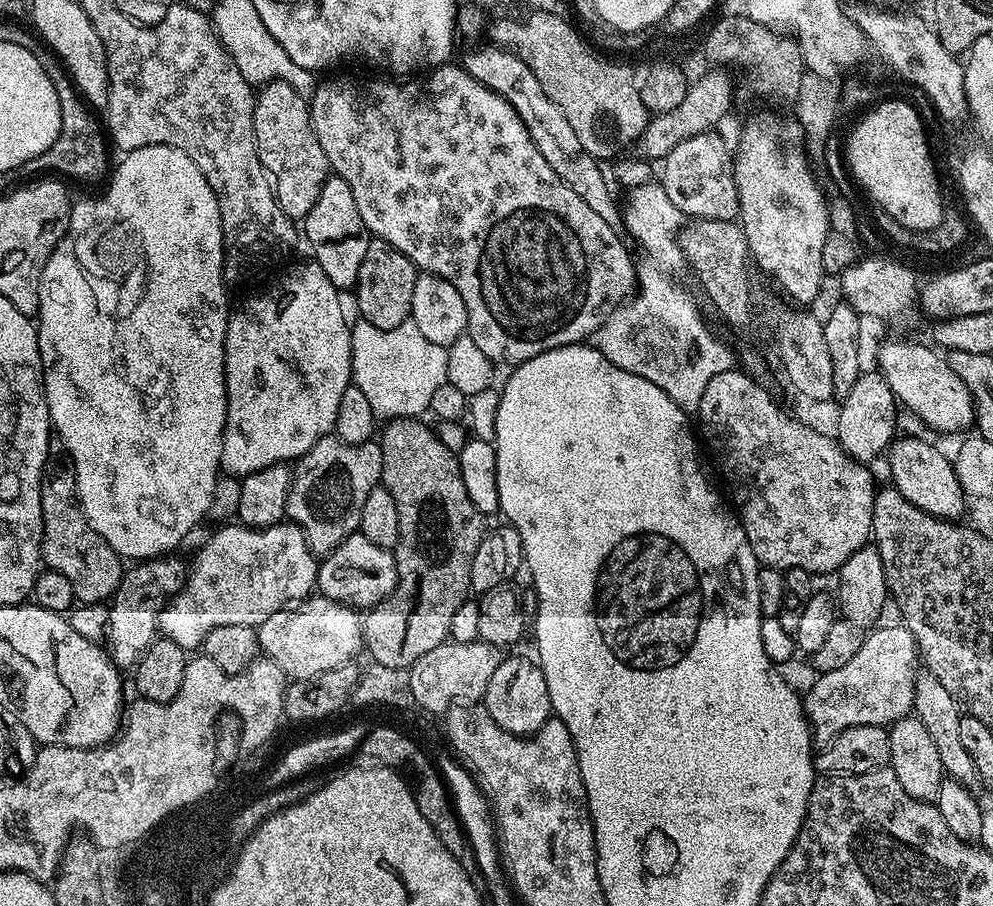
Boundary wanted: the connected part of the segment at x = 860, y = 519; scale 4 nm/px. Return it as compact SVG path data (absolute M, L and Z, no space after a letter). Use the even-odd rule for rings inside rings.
M733 370L723 372L714 378L710 378L710 386L706 386L706 391L702 394L698 419L704 427L704 436L708 439L710 447L716 451L716 460L720 463L720 468L724 471L724 476L728 479L728 484L732 487L732 492L736 495L735 507L738 509L738 519L746 530L746 538L750 542L750 550L754 550L754 558L766 568L779 568L787 570L789 568L801 568L813 574L819 572L839 573L846 558L854 554L860 548L865 547L872 540L872 515L874 514L874 498L878 491L878 484L872 481L872 468L862 465L857 460L848 459L848 455L840 449L831 435L823 436L820 432L815 432L812 428L807 428L800 420L795 420L788 412L783 412L776 405L776 400L759 384L759 379L753 378L747 371Z

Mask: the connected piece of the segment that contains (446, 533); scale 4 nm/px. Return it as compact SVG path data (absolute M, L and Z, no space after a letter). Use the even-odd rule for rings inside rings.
M392 418L383 425L378 436L382 450L382 486L390 490L394 506L398 506L398 542L394 549L398 582L396 588L380 604L367 609L363 617L364 648L375 663L408 670L422 654L429 653L449 639L454 614L469 599L470 562L486 531L485 513L479 512L466 494L457 453L452 452L420 418Z

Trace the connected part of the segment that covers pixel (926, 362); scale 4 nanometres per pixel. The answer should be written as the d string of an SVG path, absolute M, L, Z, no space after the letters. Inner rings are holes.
M888 340L876 356L880 363L879 371L886 378L897 401L903 407L905 404L926 427L936 432L963 433L973 427L976 418L972 395L966 382L962 382L962 378L950 370L947 359L935 347L932 348L915 344L912 340Z

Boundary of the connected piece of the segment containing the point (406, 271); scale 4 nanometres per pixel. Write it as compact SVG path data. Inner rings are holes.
M369 239L366 258L362 258L362 270L358 270L356 287L356 304L360 307L359 315L366 322L384 330L405 323L411 317L414 302L414 282L418 269L394 246L384 240Z

